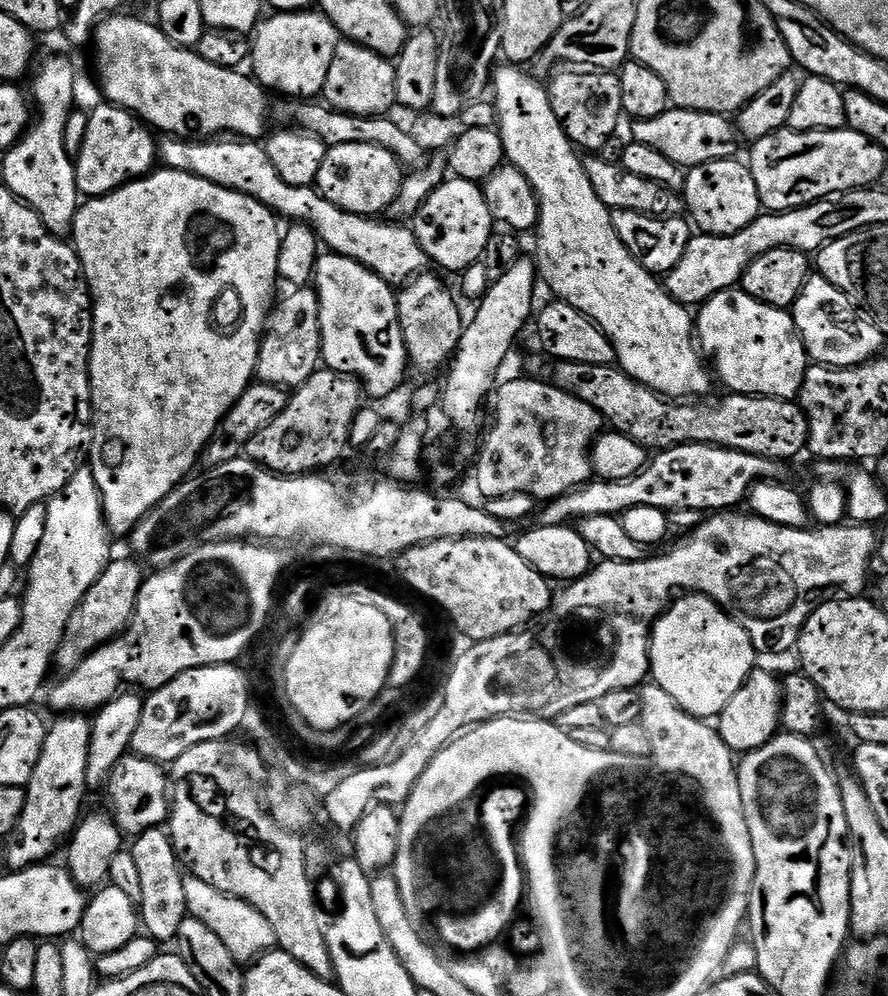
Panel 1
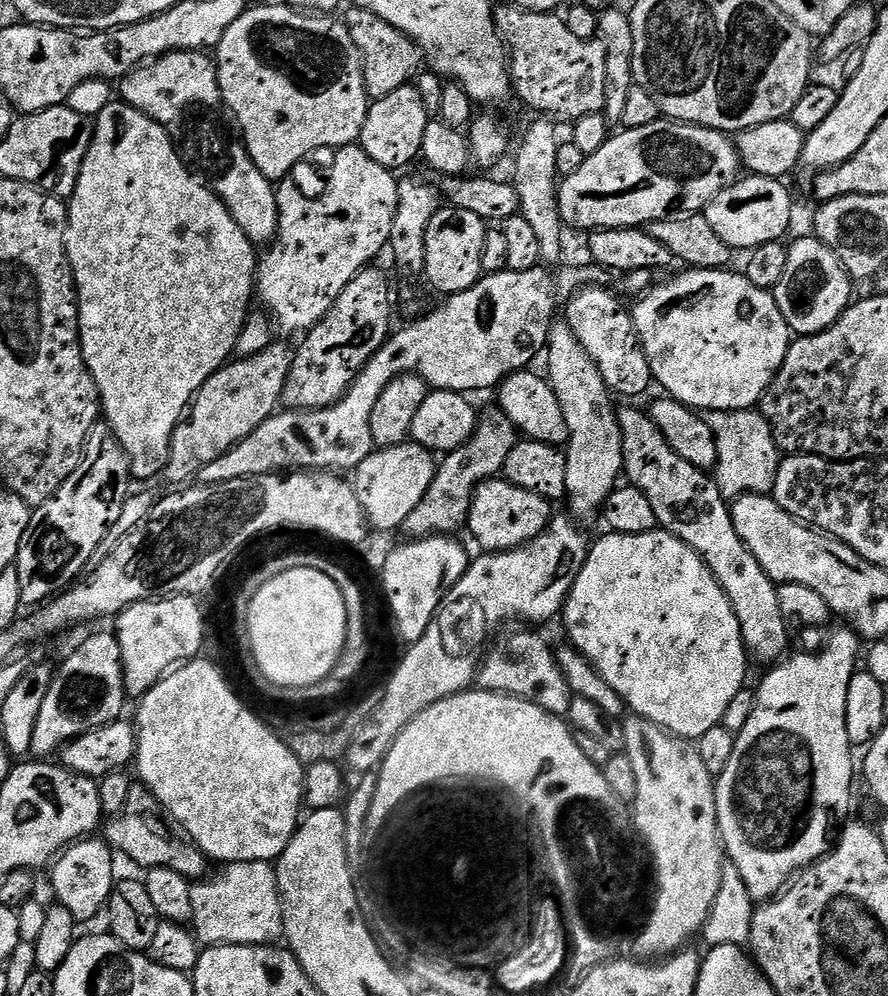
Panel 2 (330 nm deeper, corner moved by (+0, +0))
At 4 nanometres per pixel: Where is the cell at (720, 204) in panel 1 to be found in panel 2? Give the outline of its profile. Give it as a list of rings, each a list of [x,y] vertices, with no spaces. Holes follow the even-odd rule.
[[[745,175],[715,196],[703,215],[718,238],[734,250],[751,250],[766,242],[784,240],[792,224],[792,196],[783,179],[774,176]]]

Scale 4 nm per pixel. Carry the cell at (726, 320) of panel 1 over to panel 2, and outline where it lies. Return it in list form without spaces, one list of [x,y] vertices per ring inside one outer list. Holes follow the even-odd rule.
[[[693,268],[684,270],[681,276],[668,280],[665,284],[657,283],[648,289],[643,296],[635,301],[631,309],[632,321],[636,324],[636,333],[640,336],[640,344],[644,348],[646,358],[650,362],[652,379],[657,385],[665,388],[671,399],[677,400],[687,408],[693,410],[707,410],[708,412],[742,412],[752,410],[764,399],[764,391],[772,385],[772,379],[778,374],[782,362],[788,353],[788,346],[794,336],[790,331],[786,318],[782,318],[782,310],[778,310],[775,295],[769,289],[759,288],[748,281],[747,275],[740,276],[733,270],[721,270],[719,268]]]

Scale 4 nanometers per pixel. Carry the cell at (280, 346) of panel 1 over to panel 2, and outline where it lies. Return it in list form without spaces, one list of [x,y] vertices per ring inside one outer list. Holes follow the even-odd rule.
[[[274,342],[262,350],[262,354],[254,354],[243,358],[233,359],[231,362],[218,369],[192,397],[192,403],[180,424],[174,430],[170,442],[168,464],[163,470],[163,475],[168,476],[172,486],[184,486],[195,481],[200,472],[214,462],[214,458],[222,458],[222,454],[229,452],[239,440],[245,440],[262,422],[266,422],[281,407],[286,378],[292,369],[294,352],[290,347]]]

